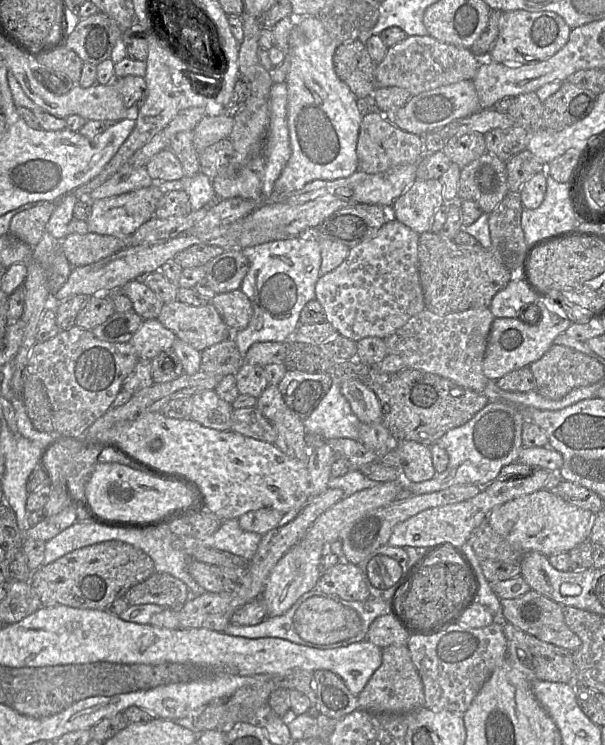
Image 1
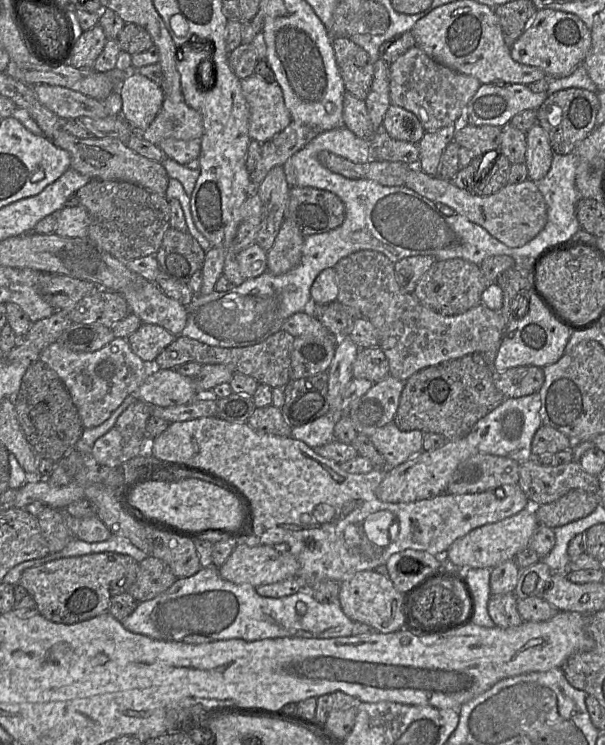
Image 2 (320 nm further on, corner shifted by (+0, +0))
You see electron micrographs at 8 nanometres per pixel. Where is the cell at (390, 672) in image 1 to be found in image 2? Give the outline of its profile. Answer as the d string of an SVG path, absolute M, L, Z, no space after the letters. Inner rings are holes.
M364 570L341 581L339 603L343 612L353 621L371 625L381 633L404 629L404 603L406 594L399 592L388 575L375 570Z

